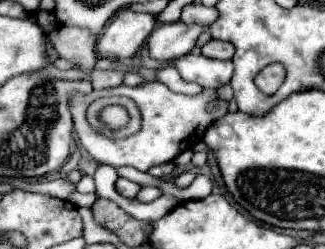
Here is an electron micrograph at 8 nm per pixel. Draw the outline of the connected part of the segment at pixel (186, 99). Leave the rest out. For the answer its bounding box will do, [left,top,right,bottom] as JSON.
[69,82,227,172]

